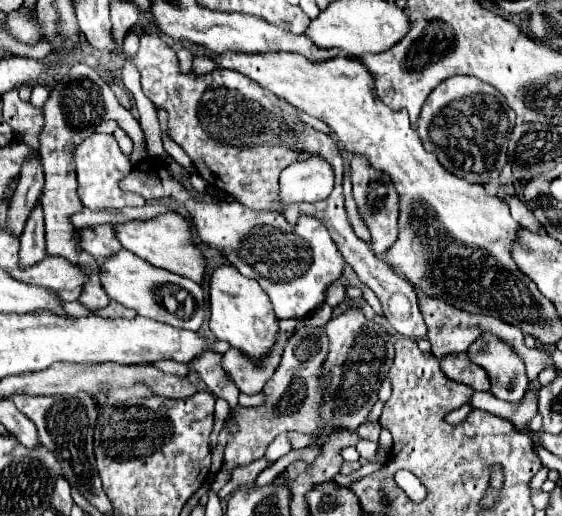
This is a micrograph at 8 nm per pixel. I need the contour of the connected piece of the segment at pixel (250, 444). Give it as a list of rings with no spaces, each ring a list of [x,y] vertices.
[[[300,326],[292,334],[282,354],[280,366],[276,368],[274,376],[266,382],[262,390],[262,394],[266,396],[264,404],[252,406],[252,408],[236,406],[224,422],[228,428],[236,426],[236,430],[228,434],[228,444],[224,450],[224,462],[228,466],[234,466],[234,464],[244,466],[252,460],[262,458],[266,452],[266,446],[282,432],[296,430],[302,434],[312,434],[318,430],[316,410],[318,410],[318,404],[322,402],[318,376],[320,376],[322,358],[326,358],[326,348],[328,348],[328,340],[326,340],[324,328]]]

